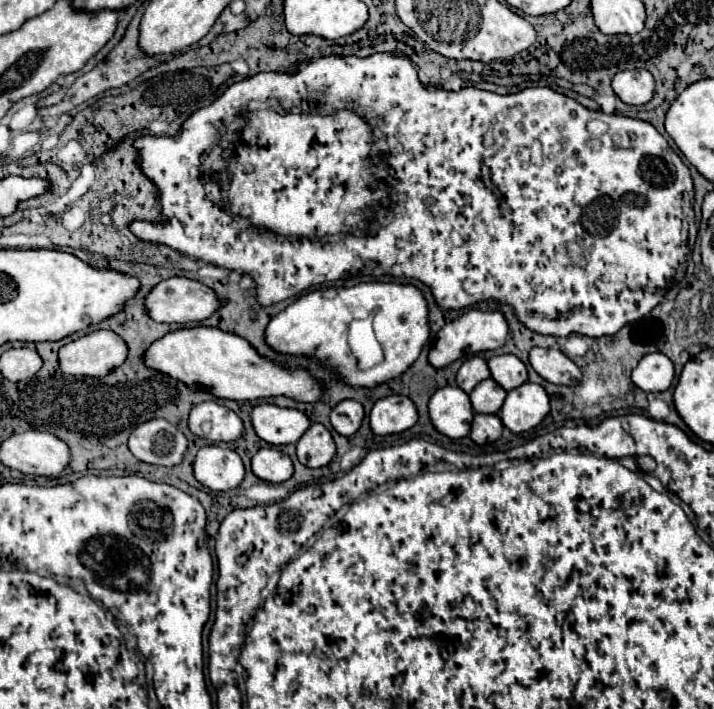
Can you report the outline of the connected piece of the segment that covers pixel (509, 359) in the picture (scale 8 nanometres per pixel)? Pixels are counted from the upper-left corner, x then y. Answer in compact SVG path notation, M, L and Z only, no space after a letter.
M498 355L488 361L488 369L492 373L492 379L502 385L506 391L512 391L526 383L528 373L524 363L514 355Z

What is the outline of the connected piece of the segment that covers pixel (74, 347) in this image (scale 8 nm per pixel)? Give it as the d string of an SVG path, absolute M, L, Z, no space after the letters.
M110 329L86 333L58 349L58 363L64 373L104 377L126 359L126 343Z

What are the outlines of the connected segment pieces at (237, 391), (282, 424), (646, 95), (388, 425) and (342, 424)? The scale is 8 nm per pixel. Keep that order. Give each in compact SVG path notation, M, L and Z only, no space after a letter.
M204 325L176 329L156 339L144 351L144 365L148 369L156 369L164 375L170 375L172 379L188 387L192 385L202 387L218 399L254 401L254 399L286 395L298 401L316 401L322 393L320 385L308 371L284 369L260 357L246 339Z
M262 403L250 413L254 431L270 445L296 443L310 427L310 419L296 409L282 409L278 405Z
M646 69L620 71L612 79L612 89L626 105L644 105L652 99L654 77Z
M390 395L374 403L370 429L374 435L392 435L410 429L418 421L414 403L404 395Z
M340 401L330 411L332 429L340 435L354 435L364 419L364 409L358 401Z

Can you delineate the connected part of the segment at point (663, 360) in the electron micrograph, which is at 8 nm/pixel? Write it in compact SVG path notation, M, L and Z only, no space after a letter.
M650 353L642 357L638 367L632 371L632 381L636 387L648 393L666 391L674 379L674 365L662 353Z

